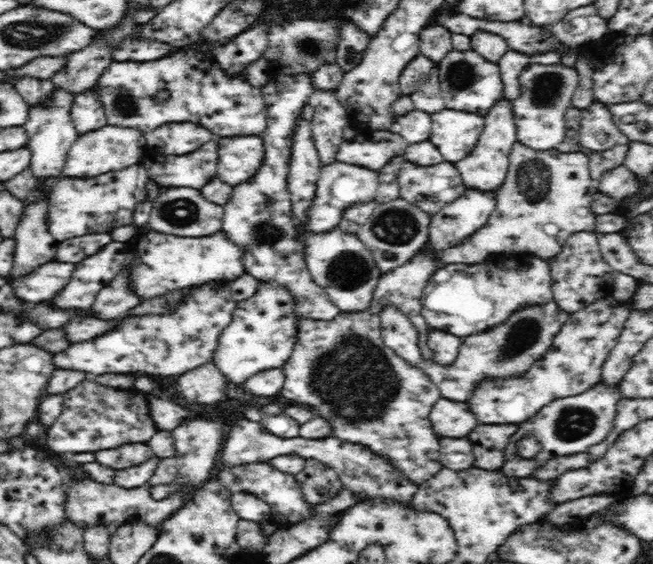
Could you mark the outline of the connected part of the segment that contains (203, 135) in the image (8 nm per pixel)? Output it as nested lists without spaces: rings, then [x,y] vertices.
[[[178,122],[162,124],[154,130],[145,132],[148,146],[158,148],[160,154],[190,154],[198,150],[204,142],[216,138],[210,130],[192,124],[192,122]]]

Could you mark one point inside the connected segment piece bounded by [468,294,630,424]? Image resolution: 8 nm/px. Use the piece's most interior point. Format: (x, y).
(572, 365)

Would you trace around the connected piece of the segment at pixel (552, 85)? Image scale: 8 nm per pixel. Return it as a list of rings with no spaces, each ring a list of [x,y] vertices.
[[[530,64],[520,72],[522,94],[513,102],[514,122],[518,143],[532,150],[552,150],[563,142],[567,131],[564,116],[571,107],[574,91],[579,83],[575,68],[563,64]]]

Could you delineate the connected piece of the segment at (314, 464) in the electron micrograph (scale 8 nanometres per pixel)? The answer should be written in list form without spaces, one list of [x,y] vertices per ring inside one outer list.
[[[314,458],[306,460],[306,466],[300,474],[295,475],[295,478],[302,489],[306,502],[311,505],[332,499],[343,488],[335,470]]]

